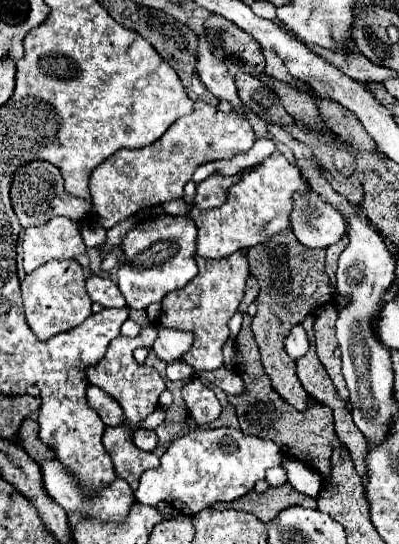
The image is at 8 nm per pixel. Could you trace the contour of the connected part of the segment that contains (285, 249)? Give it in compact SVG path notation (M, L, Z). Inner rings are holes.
M289 229L281 231L277 237L269 237L265 243L249 247L247 261L249 273L259 281L257 315L253 317L251 329L259 345L263 369L269 375L273 389L295 409L305 411L309 407L307 393L295 375L295 359L283 351L283 341L289 331L299 325L317 305L329 303L335 297L335 287L325 273L325 249L303 247Z

